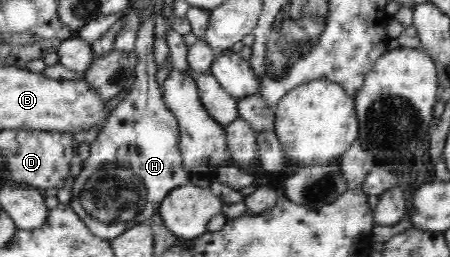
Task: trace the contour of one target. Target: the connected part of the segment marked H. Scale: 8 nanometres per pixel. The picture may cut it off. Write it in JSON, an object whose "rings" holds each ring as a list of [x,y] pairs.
{"rings":[[[152,20],[145,22],[135,48],[139,53],[139,68],[135,70],[136,81],[131,85],[130,91],[112,110],[107,121],[107,128],[99,130],[94,142],[89,145],[89,156],[82,166],[82,173],[74,182],[73,200],[70,207],[81,217],[97,236],[105,239],[117,238],[127,229],[145,223],[166,196],[175,188],[190,182],[182,166],[179,150],[179,128],[177,119],[164,101],[162,86],[156,80],[157,59],[153,52],[153,38],[155,24]]]}

